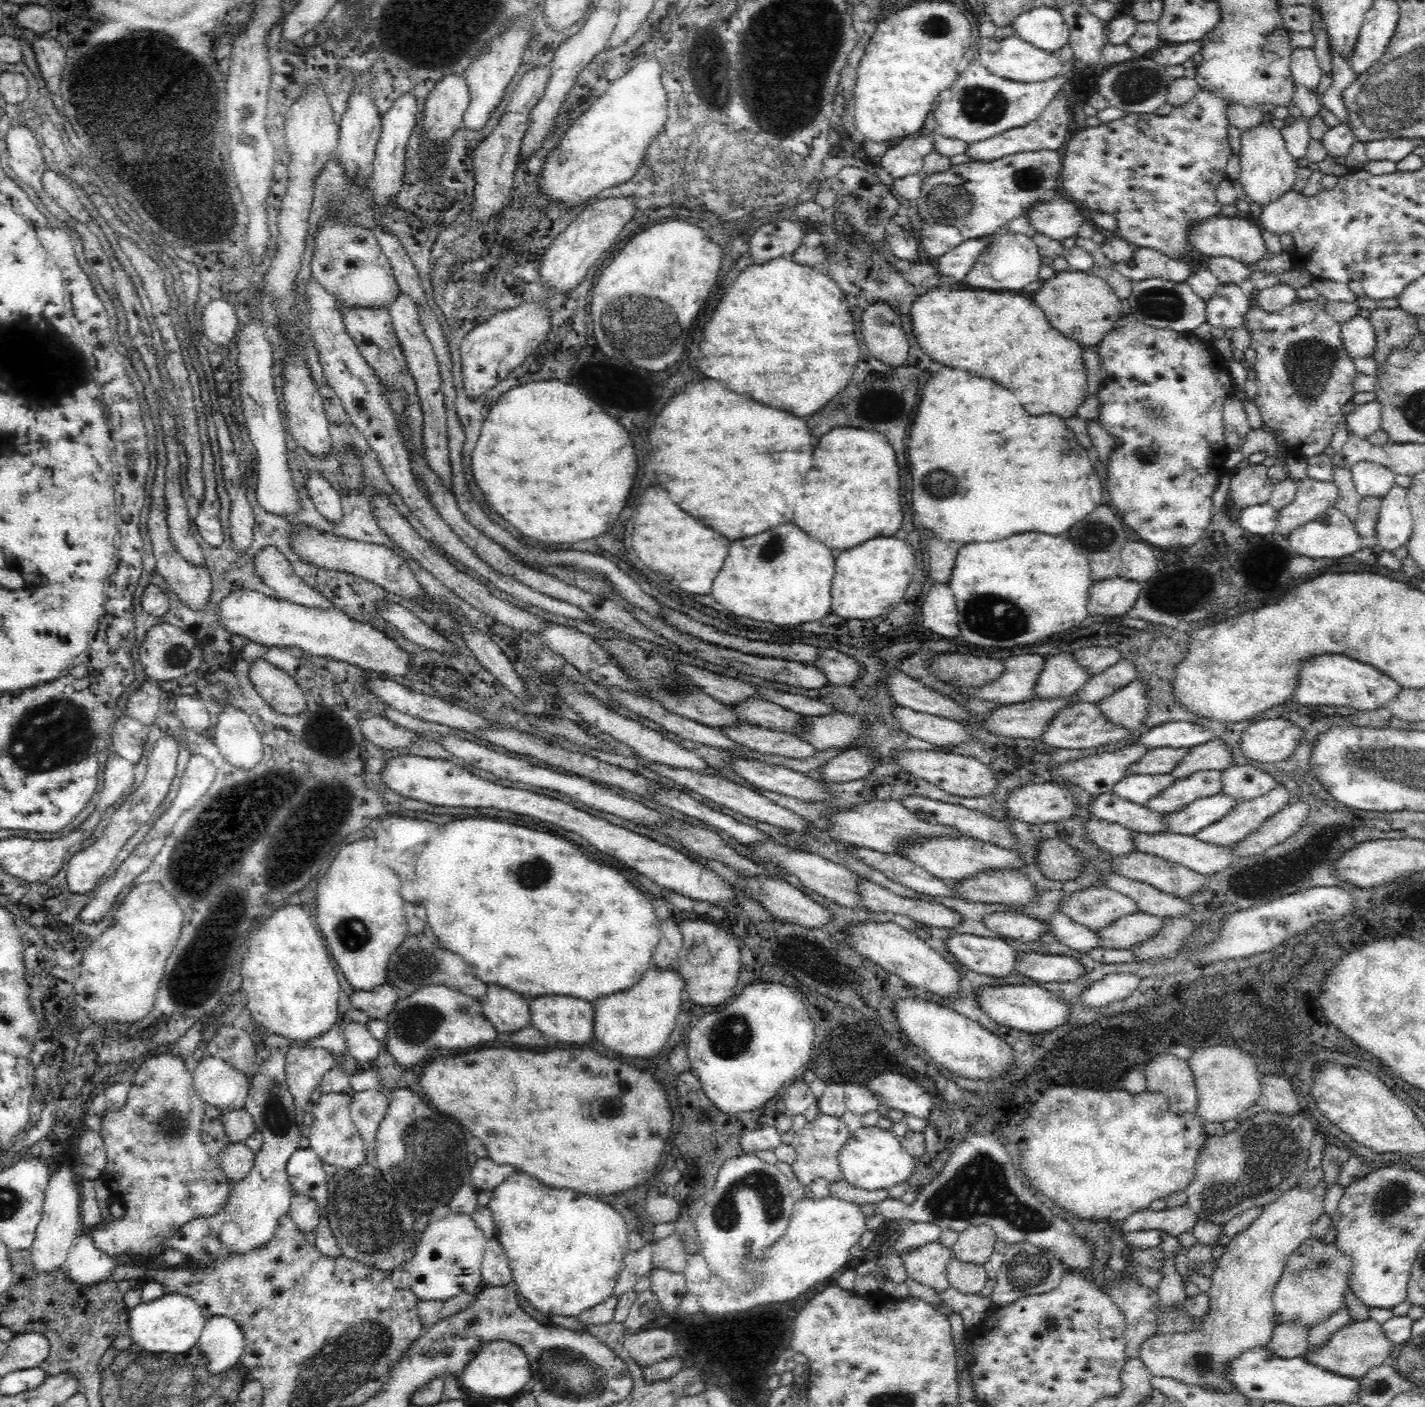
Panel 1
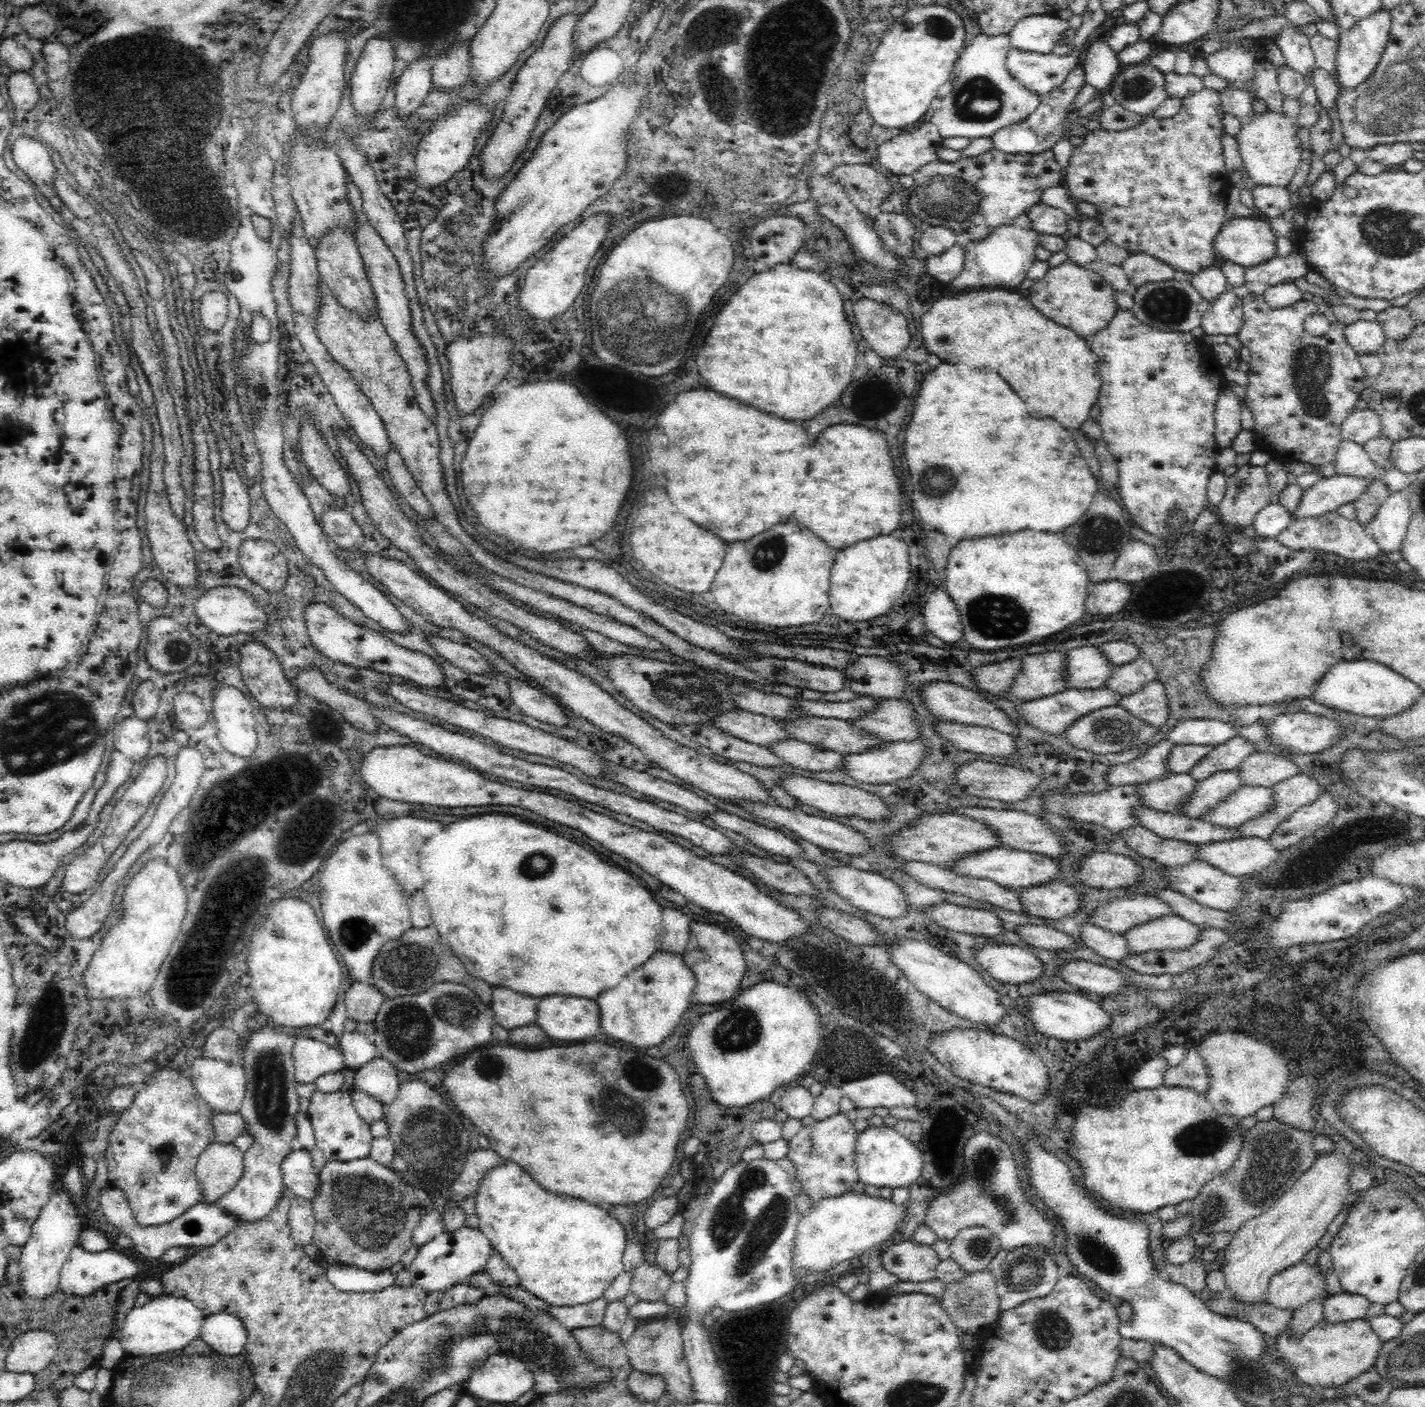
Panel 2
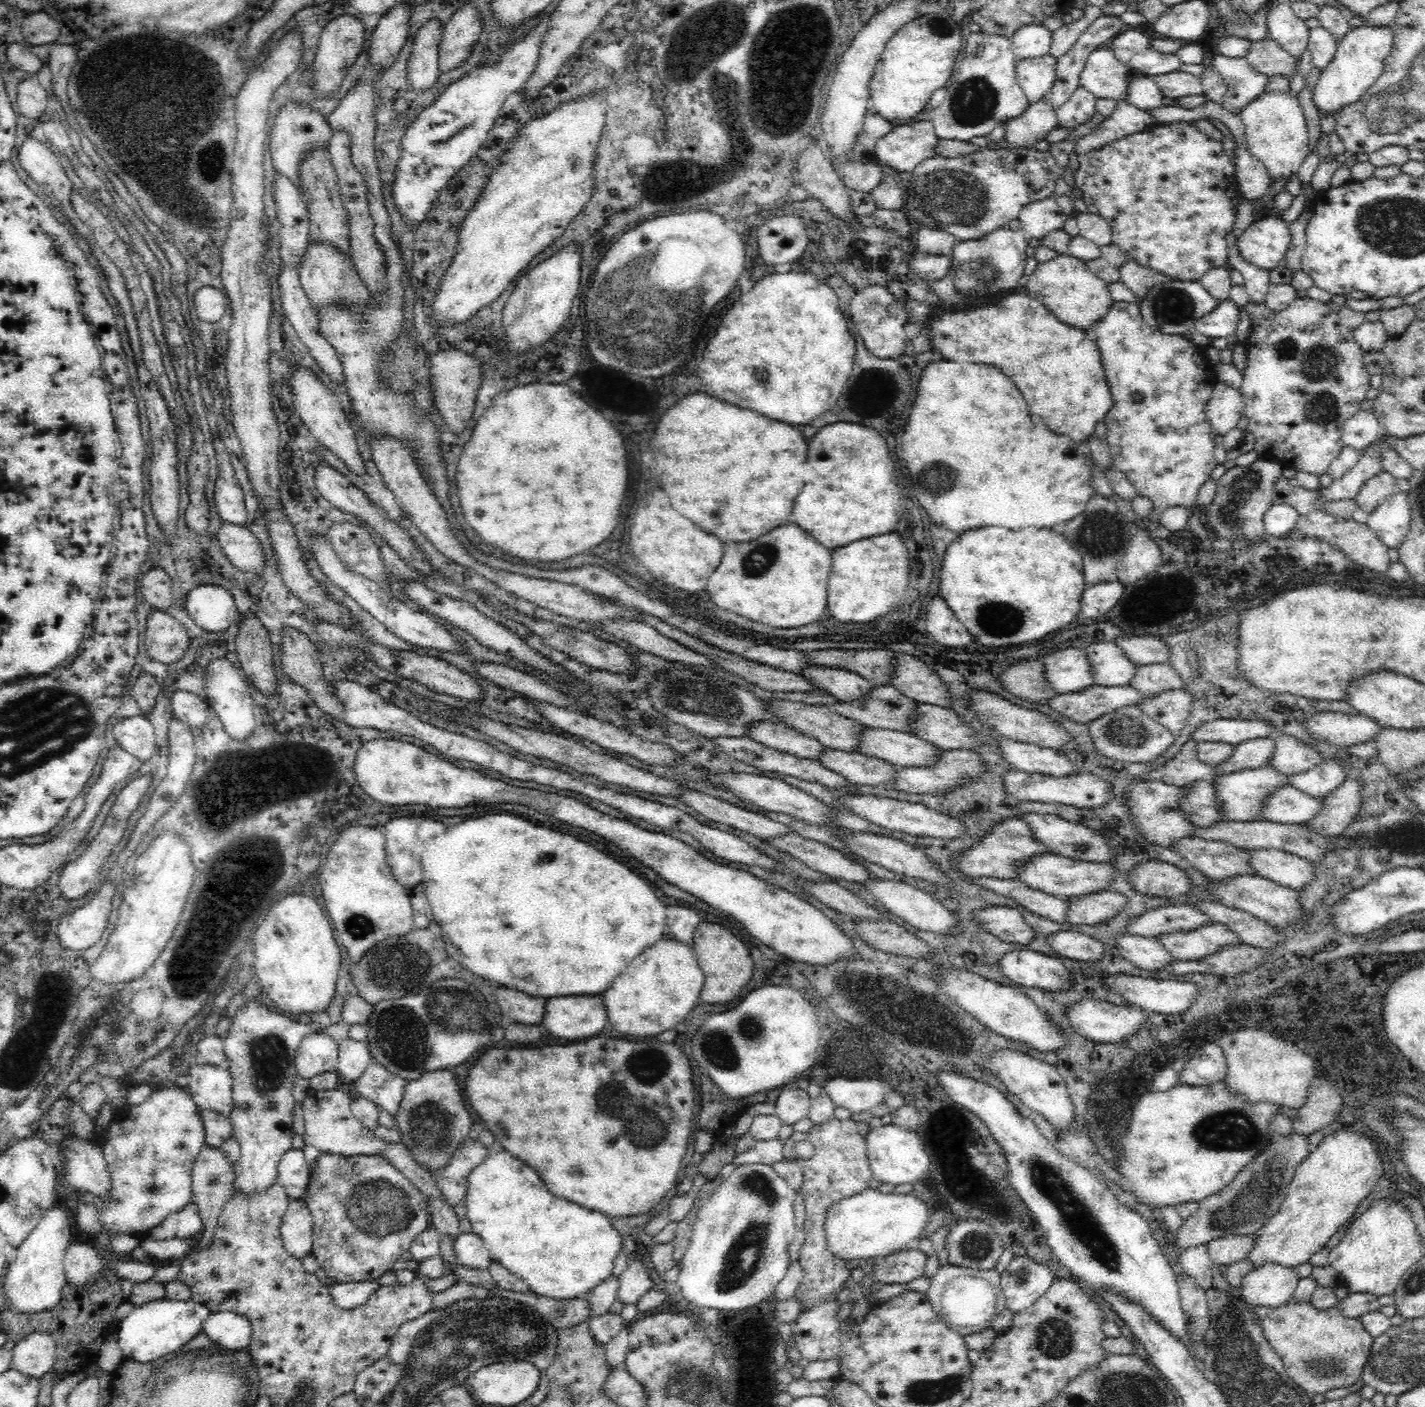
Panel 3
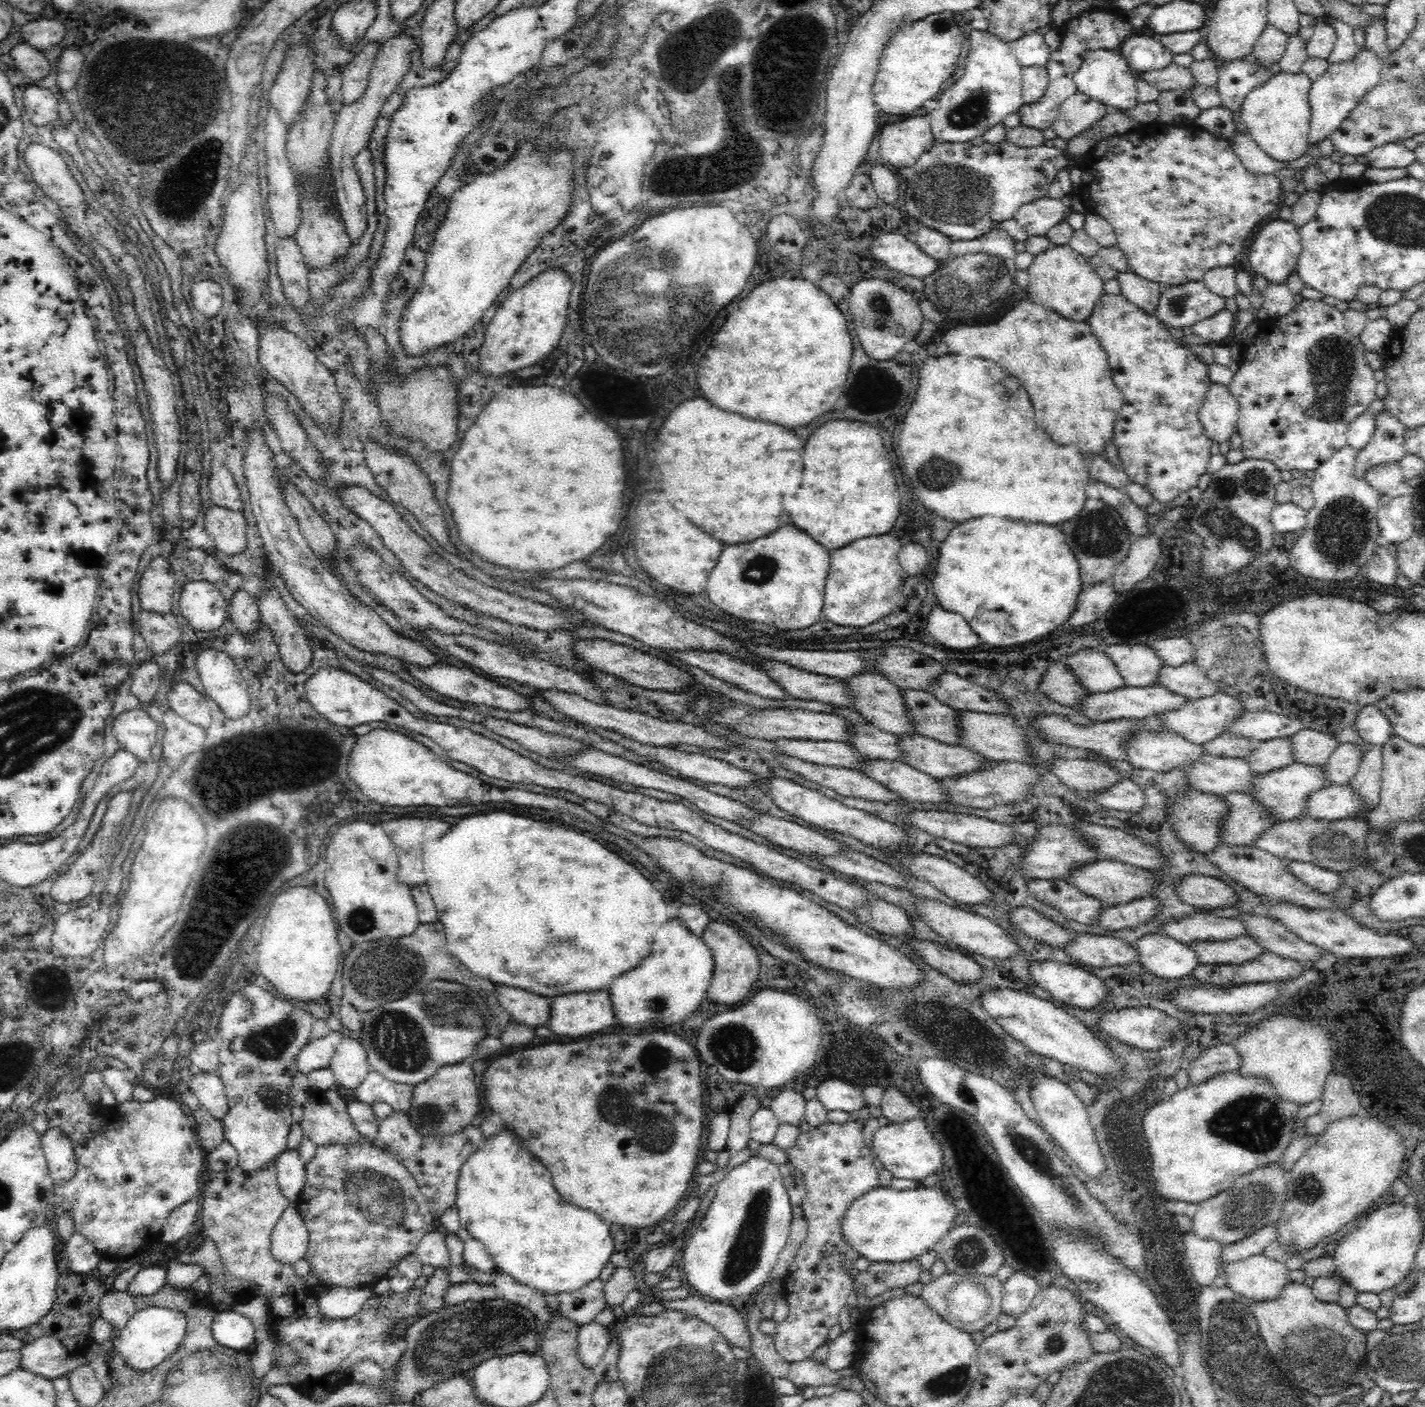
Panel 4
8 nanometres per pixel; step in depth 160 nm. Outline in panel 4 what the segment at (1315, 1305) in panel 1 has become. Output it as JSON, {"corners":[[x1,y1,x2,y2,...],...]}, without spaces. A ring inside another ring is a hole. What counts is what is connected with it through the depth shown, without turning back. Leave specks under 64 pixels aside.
{"corners":[[1257,1254,1224,1264,1228,1287,1250,1302,1277,1299,1290,1283,1283,1262]]}

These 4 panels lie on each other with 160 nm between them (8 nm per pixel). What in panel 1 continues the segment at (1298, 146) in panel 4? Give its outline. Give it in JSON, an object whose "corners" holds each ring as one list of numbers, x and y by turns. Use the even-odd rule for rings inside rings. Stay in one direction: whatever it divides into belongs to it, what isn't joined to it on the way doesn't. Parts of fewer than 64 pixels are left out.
{"corners":[[1267,120,1262,126,1244,131,1241,136,1241,151,1238,152,1240,172,1236,180,1240,186,1239,193,1245,196,1245,200,1259,204,1262,208,1291,191,1296,180,1298,164,1286,150,1282,137,1281,130,1274,128]]}

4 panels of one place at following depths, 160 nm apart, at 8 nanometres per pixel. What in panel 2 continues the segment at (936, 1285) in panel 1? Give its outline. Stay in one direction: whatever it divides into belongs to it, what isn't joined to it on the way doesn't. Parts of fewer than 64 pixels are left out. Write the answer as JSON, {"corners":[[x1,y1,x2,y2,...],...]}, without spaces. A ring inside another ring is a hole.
{"corners":[[902,1241,889,1246,880,1257,884,1269,901,1282,932,1282,938,1278,936,1267,941,1260,931,1245]]}

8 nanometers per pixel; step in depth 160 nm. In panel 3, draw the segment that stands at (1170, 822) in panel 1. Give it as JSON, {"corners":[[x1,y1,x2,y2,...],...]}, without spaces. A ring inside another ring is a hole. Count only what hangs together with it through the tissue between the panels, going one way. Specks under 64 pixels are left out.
{"corners":[[1291,784,1279,786,1263,802,1262,821,1304,825,1321,808,1320,800,1315,800,1300,792]]}

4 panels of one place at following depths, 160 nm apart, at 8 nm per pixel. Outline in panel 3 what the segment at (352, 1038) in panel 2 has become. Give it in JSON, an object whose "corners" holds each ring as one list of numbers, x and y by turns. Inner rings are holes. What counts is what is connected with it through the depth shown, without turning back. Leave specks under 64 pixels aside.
{"corners":[[349,1036,338,1043,337,1072,345,1080,355,1081,373,1060,367,1042,352,1040]]}

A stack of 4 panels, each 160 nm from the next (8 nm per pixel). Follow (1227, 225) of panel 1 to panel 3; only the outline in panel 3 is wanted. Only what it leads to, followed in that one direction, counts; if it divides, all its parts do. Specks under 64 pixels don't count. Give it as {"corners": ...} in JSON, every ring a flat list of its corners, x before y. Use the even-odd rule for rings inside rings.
{"corners":[[1279,217,1254,221,1236,237,1235,245,1240,257,1268,271,1285,258,1290,244,1288,226]]}

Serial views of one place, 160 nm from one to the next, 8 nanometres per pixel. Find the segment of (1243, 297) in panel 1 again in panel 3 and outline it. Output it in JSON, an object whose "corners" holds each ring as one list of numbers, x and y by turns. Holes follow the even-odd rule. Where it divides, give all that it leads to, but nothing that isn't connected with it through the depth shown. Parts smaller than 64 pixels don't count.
{"corners":[[1230,298,1218,302,1215,310,1196,322,1194,331,1205,337,1226,338,1235,334,1240,324,1240,307]]}

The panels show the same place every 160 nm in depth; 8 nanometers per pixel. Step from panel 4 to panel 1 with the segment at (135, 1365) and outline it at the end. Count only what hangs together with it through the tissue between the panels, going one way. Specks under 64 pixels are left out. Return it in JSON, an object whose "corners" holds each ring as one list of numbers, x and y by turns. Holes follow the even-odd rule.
{"corners":[[168,1293,151,1302,140,1303,129,1314,129,1336,133,1345,148,1353,185,1354,196,1346,205,1324,202,1308,188,1296]]}

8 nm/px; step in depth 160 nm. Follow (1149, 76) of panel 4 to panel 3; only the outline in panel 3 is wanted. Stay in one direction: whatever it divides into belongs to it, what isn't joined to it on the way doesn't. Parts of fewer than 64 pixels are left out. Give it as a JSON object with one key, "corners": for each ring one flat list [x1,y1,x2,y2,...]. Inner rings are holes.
{"corners":[[1172,71,1152,77,1166,99,1174,100,1182,96,1202,95,1204,87,1200,77,1185,71]]}

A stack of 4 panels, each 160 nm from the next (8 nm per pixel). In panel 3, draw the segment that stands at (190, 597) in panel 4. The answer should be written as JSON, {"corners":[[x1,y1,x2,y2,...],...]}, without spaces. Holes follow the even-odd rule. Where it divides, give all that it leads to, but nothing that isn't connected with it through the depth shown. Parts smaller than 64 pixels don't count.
{"corners":[[211,584,193,587,185,598,185,609,206,632,224,632,236,627,243,615,226,588]]}

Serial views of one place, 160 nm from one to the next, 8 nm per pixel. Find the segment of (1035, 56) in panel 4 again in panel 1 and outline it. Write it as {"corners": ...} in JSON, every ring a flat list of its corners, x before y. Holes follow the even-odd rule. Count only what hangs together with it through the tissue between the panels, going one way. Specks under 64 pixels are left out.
{"corners":[[1038,7,1014,19,1015,34,1026,42,1052,52,1069,42,1069,28,1059,10]]}

